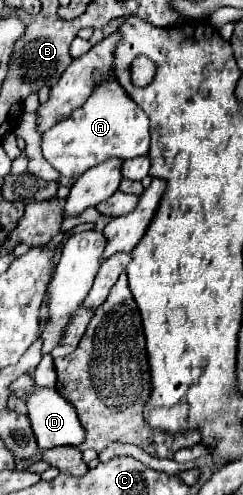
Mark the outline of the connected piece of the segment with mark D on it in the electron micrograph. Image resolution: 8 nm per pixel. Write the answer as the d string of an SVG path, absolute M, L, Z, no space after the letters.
M35 384L31 390L25 390L25 396L31 428L41 450L65 444L79 446L83 442L85 432L73 406L55 388Z

